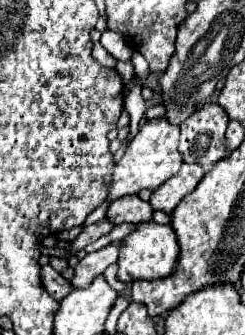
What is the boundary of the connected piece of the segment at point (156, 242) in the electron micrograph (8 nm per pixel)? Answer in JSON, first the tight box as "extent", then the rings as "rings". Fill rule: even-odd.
{"extent":[117,221,181,283],"rings":[[[153,221],[141,223],[131,235],[127,235],[123,239],[123,249],[119,253],[119,271],[117,271],[117,279],[124,283],[131,283],[135,279],[161,279],[161,277],[169,277],[177,263],[179,263],[179,253],[181,249],[177,249],[177,237],[175,231],[171,229],[171,225],[157,225]]]}

